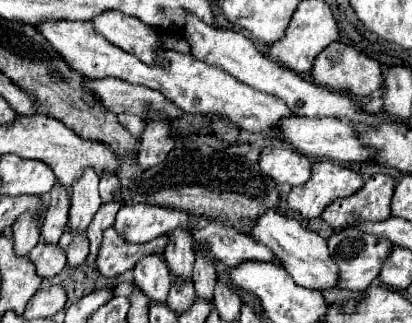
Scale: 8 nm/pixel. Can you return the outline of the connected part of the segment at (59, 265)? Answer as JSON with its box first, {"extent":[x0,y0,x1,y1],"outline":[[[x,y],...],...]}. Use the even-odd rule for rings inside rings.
{"extent":[28,240,66,278],"outline":[[[40,240],[28,254],[36,262],[36,270],[42,278],[54,278],[66,266],[66,252],[58,244],[48,244]]]}

